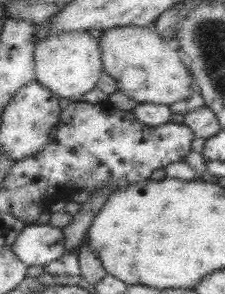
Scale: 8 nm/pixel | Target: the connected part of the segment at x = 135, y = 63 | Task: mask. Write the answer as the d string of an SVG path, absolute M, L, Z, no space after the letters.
M152 26L112 27L98 38L98 50L102 58L102 71L112 76L119 90L137 103L162 103L172 105L190 95L193 76L181 60L178 44L170 43L157 35Z

